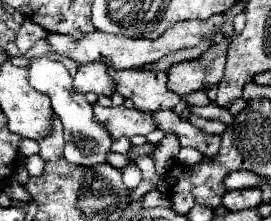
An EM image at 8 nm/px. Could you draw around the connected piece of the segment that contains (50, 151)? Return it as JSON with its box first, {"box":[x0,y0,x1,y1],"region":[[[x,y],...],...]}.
{"box":[39,114,63,160],"region":[[[57,114],[53,116],[53,130],[49,136],[39,140],[39,154],[43,160],[57,160],[61,158],[63,152],[63,128],[61,128],[61,120],[57,118]]]}

